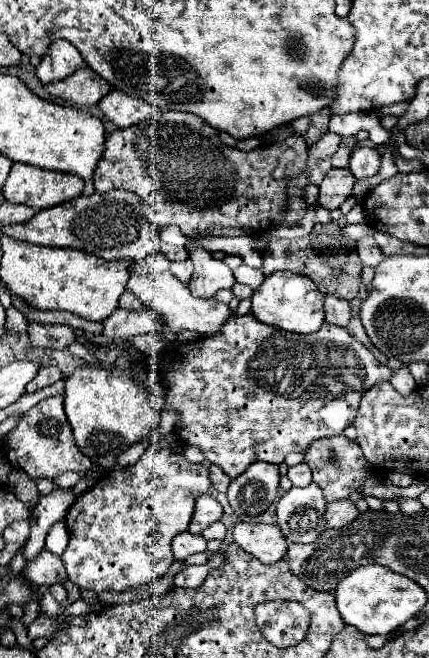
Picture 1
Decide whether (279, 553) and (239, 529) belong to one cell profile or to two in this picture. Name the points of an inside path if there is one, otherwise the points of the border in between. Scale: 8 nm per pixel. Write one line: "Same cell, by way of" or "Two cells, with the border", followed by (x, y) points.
Same cell, by way of (263, 546)

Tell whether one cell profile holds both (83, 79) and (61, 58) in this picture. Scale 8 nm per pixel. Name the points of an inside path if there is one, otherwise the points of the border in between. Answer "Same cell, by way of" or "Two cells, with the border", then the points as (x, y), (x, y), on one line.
Two cells, with the border (43, 84), (52, 83), (53, 81), (61, 81), (61, 79), (65, 79), (65, 77), (73, 75), (73, 73), (81, 69), (81, 67), (86, 66)

